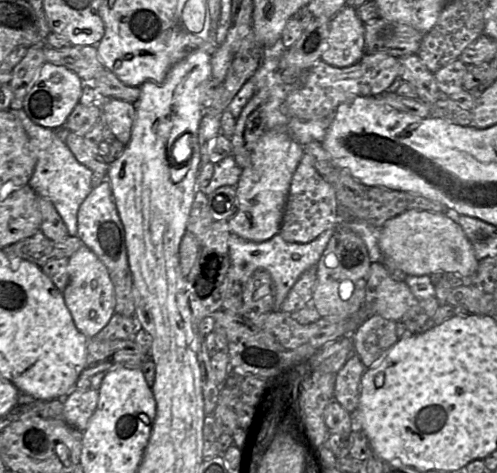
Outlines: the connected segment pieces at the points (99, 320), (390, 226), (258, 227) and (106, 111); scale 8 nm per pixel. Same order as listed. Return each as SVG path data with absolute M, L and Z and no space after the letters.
M82 245L68 263L69 283L62 292L65 304L79 331L87 338L99 333L115 314L115 291L110 274L102 261Z
M408 210L387 221L381 228L379 246L385 259L412 276L445 272L472 278L480 262L457 222L443 213L426 210Z
M283 129L265 132L251 151L251 163L242 170L237 188L237 211L228 220L231 232L253 242L263 242L280 233L290 184L304 150Z
M120 99L99 100L106 124L116 136L116 139L128 144L136 117L136 106Z

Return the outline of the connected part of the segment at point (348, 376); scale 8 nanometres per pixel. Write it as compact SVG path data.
M354 353L335 376L335 400L353 414L360 401L361 377L366 368Z

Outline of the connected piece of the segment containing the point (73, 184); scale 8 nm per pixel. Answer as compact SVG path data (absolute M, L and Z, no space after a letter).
M22 108L8 109L8 111L20 121L29 138L31 150L36 156L36 165L28 182L29 186L38 196L47 198L53 203L69 235L77 236L77 213L80 205L92 190L92 170L75 158L55 130L34 123Z

